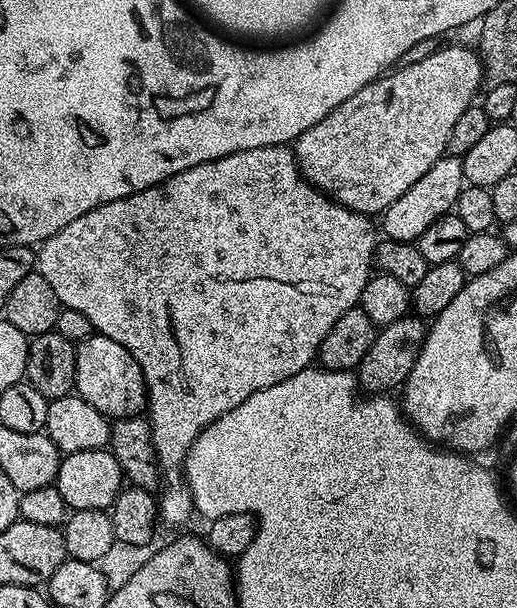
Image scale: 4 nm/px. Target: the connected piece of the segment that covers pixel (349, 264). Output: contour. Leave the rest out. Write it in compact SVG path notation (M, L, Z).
M269 145L236 151L227 157L188 167L188 171L180 171L144 191L136 191L112 203L104 203L88 211L88 215L72 219L68 227L56 231L56 235L37 246L36 272L48 279L52 291L56 291L59 306L80 311L80 315L88 318L94 333L103 333L108 339L116 339L116 343L120 343L120 347L128 350L132 359L140 363L140 371L146 384L148 420L150 430L154 432L154 449L158 453L158 467L164 471L165 484L161 486L158 502L163 526L182 525L189 519L190 513L192 517L195 512L190 488L182 482L182 468L200 431L220 419L220 415L232 411L232 407L240 407L240 403L244 403L248 395L256 395L256 391L264 391L264 387L284 383L284 379L311 368L312 362L317 358L320 343L324 343L324 335L332 331L344 311L359 304L361 292L372 276L372 266L375 264L376 250L380 244L379 230L375 222L373 225L370 221L373 220L367 214L344 207L321 193L314 185L309 185L298 170L298 160L294 158L290 145Z

